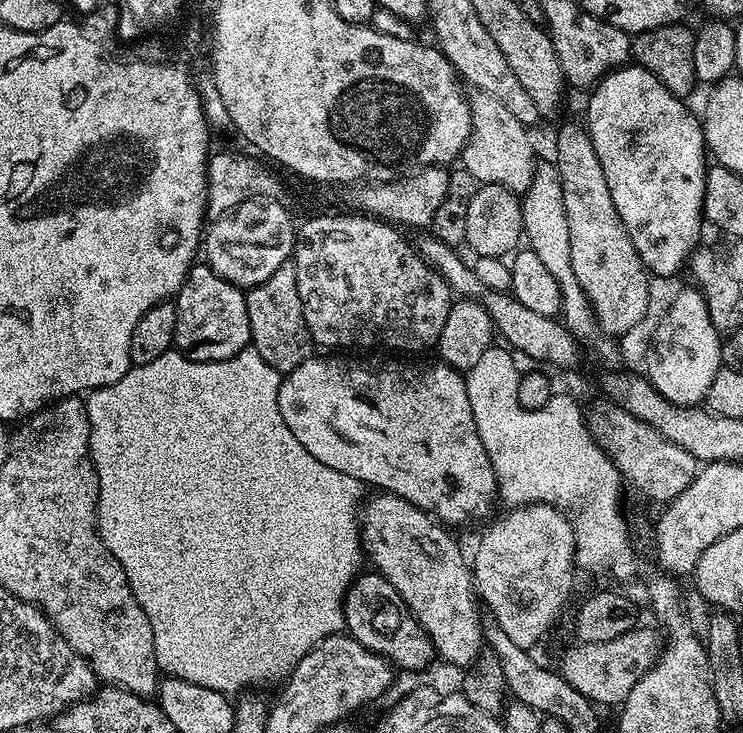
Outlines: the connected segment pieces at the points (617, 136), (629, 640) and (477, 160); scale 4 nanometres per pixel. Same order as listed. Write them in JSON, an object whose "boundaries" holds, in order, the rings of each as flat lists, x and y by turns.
{"boundaries":[[[632,62,616,68,600,79,591,89,588,100,586,129,597,151,598,161,606,176,614,207,625,223,638,258,653,277,675,277,680,267,687,265,701,243,700,231,706,228,704,191,710,167,704,143,701,121,687,108,685,101,675,96,650,70]],[[634,627,618,638,610,638,610,642,573,643,573,648,566,649,560,660,560,675,574,686,574,690,578,690,578,694,597,706,623,705,630,690,634,690,634,682,654,667,662,651,662,640,656,637,655,630,644,627]],[[473,91,468,96,468,105,470,106,470,118,472,119,472,133,466,142,462,153,462,167,470,174,474,174,477,185,498,183,508,188,515,194,522,194,530,186,532,176,536,173,537,157,532,157,532,140,528,137,529,129,498,98,490,98,490,94,485,92]]]}

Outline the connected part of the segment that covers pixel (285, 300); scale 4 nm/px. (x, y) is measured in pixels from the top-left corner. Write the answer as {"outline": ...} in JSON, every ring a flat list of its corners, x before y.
{"outline":[[289,258,286,262,282,262,282,266,278,266,278,270,274,270,274,274,270,274,270,278,266,278,266,282,262,282,256,288,247,289,246,310,250,314,251,347,256,348,258,354,262,354,262,358,266,358,266,362,270,362,270,366,274,366,274,370,287,374,294,371,303,360,308,359,314,345,312,335,308,333,306,326,302,298,298,298,296,264,293,260]]}

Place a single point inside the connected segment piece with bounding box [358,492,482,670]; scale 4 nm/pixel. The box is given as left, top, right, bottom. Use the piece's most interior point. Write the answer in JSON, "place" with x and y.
{"place":[414,552]}

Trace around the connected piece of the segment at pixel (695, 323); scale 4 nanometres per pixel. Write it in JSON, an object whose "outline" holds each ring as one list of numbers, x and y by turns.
{"outline":[[695,286,681,287,668,305,665,316,654,330,646,361,646,377,654,390,672,404,695,408,704,404,704,396,722,367,720,346,722,333,714,326,706,298]]}

